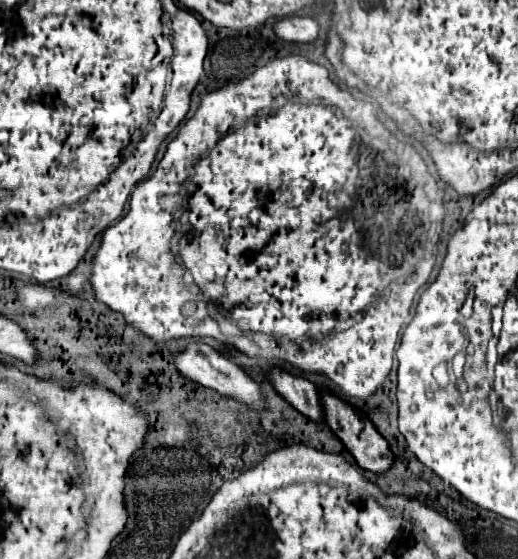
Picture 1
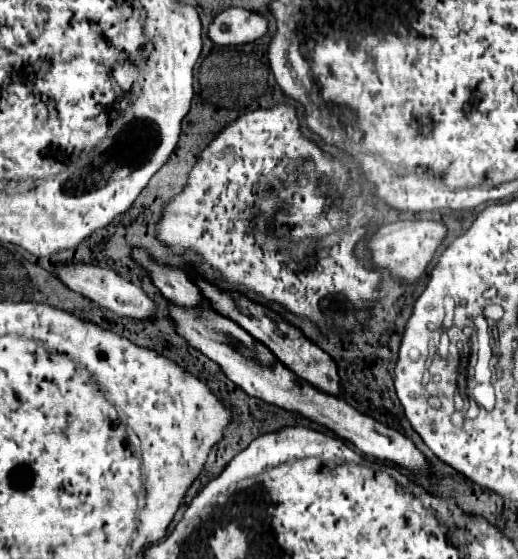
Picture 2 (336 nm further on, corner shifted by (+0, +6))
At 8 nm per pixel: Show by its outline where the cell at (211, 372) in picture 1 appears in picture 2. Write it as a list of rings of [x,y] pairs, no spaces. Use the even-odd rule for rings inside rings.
[[[62,264],[56,270],[56,276],[62,280],[62,284],[66,284],[70,290],[82,294],[84,298],[90,298],[94,302],[98,302],[100,306],[104,306],[106,310],[118,314],[118,316],[126,316],[126,318],[150,318],[154,314],[154,304],[152,300],[142,292],[142,288],[130,284],[128,280],[120,278],[114,270],[110,268],[100,268],[100,266],[92,266],[92,264]]]

